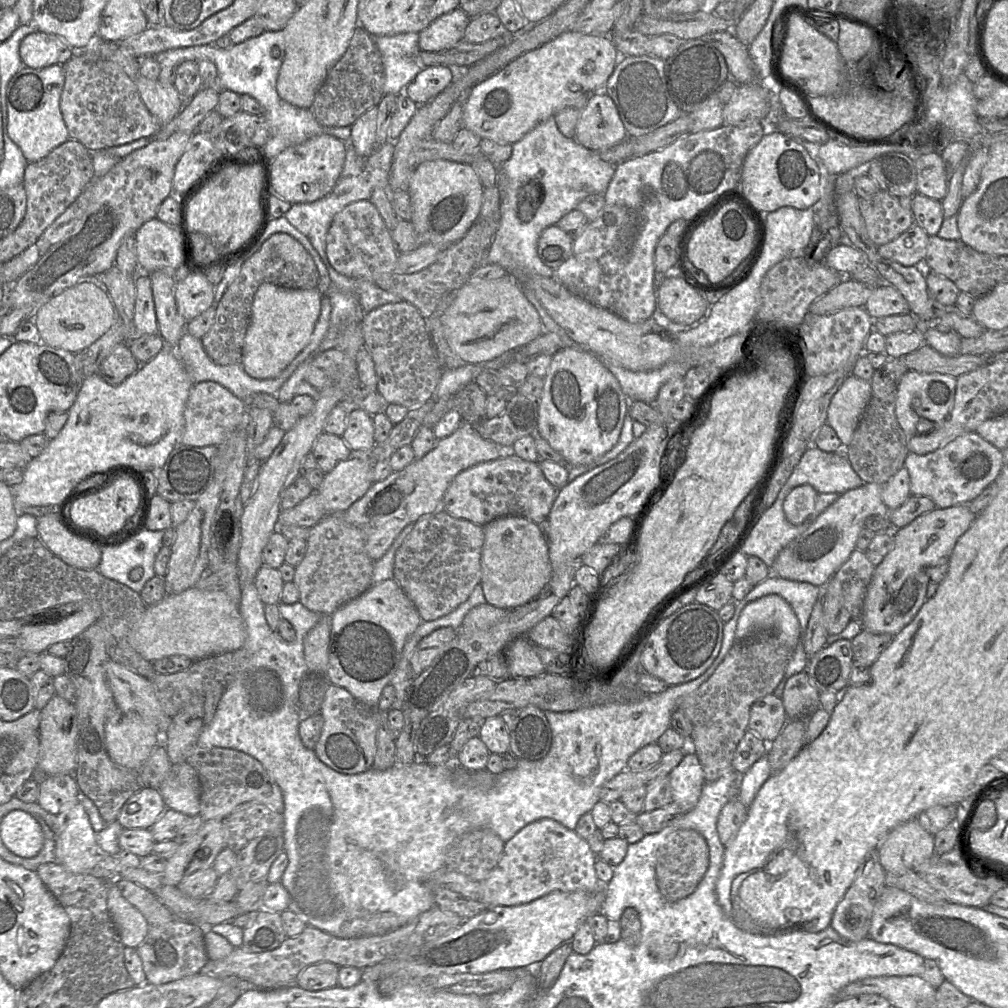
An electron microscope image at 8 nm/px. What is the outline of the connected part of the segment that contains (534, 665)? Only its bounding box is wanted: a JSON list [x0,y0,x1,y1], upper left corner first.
[503,637,546,678]

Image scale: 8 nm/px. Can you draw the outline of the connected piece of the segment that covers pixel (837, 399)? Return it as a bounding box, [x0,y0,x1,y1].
[826,375,872,446]

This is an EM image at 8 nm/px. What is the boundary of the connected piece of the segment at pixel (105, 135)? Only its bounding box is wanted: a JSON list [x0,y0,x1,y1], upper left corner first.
[60,55,160,152]

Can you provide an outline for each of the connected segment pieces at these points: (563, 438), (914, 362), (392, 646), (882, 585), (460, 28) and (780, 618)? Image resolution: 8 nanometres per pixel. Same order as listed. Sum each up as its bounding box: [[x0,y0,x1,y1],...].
[[537,347,630,465],[903,344,990,379],[325,579,422,707],[861,504,976,635],[419,8,471,52],[736,594,801,652]]

